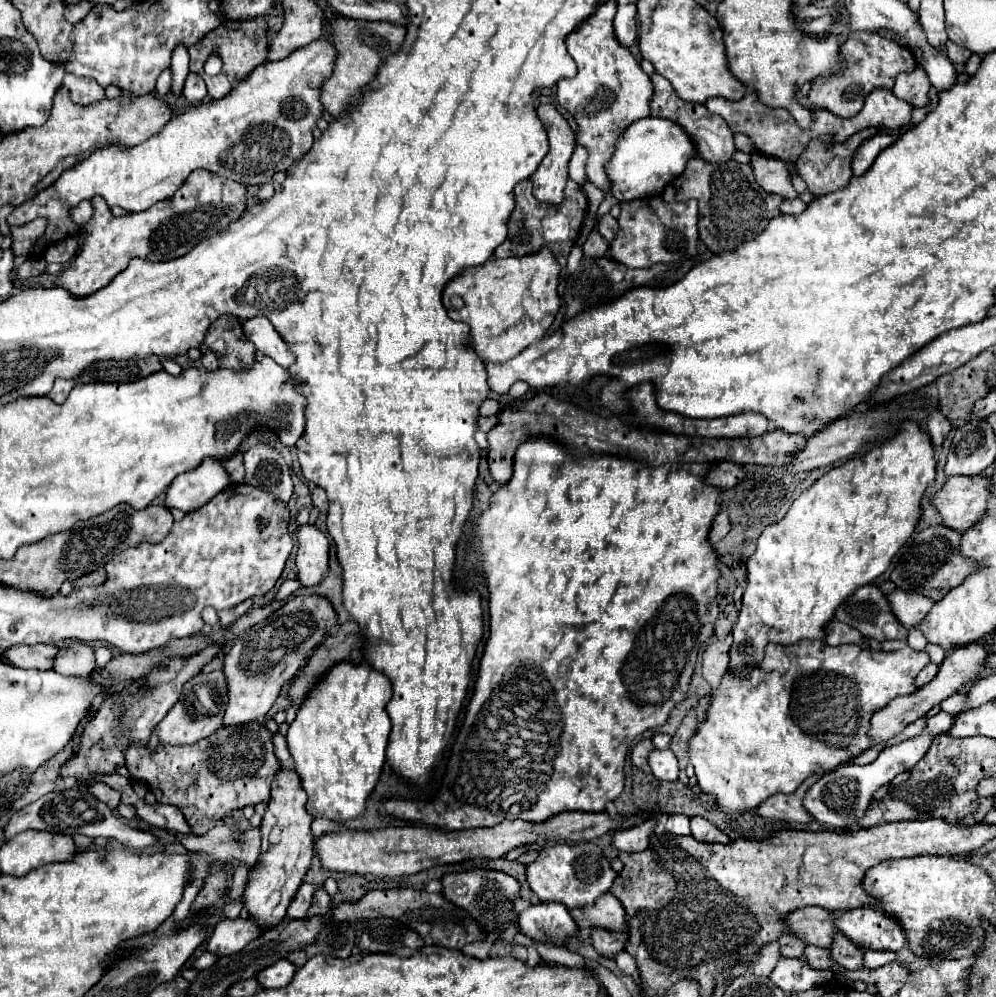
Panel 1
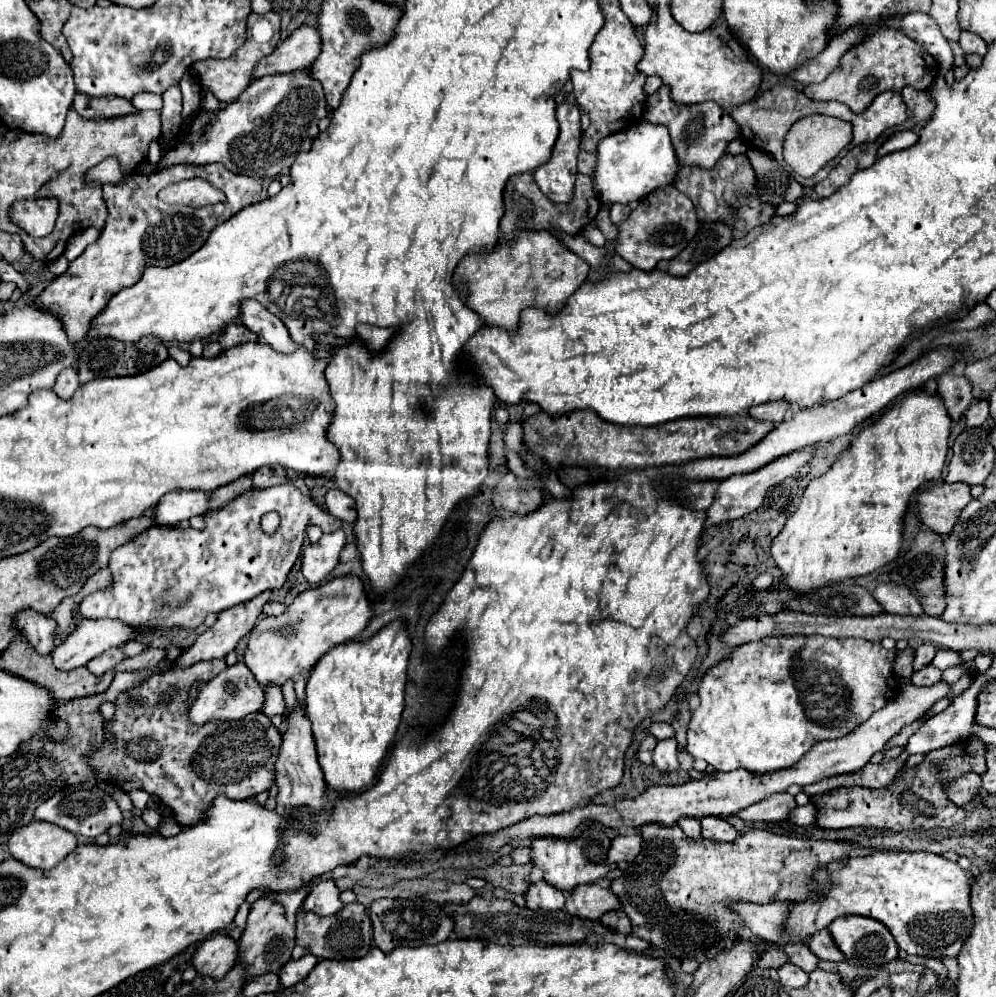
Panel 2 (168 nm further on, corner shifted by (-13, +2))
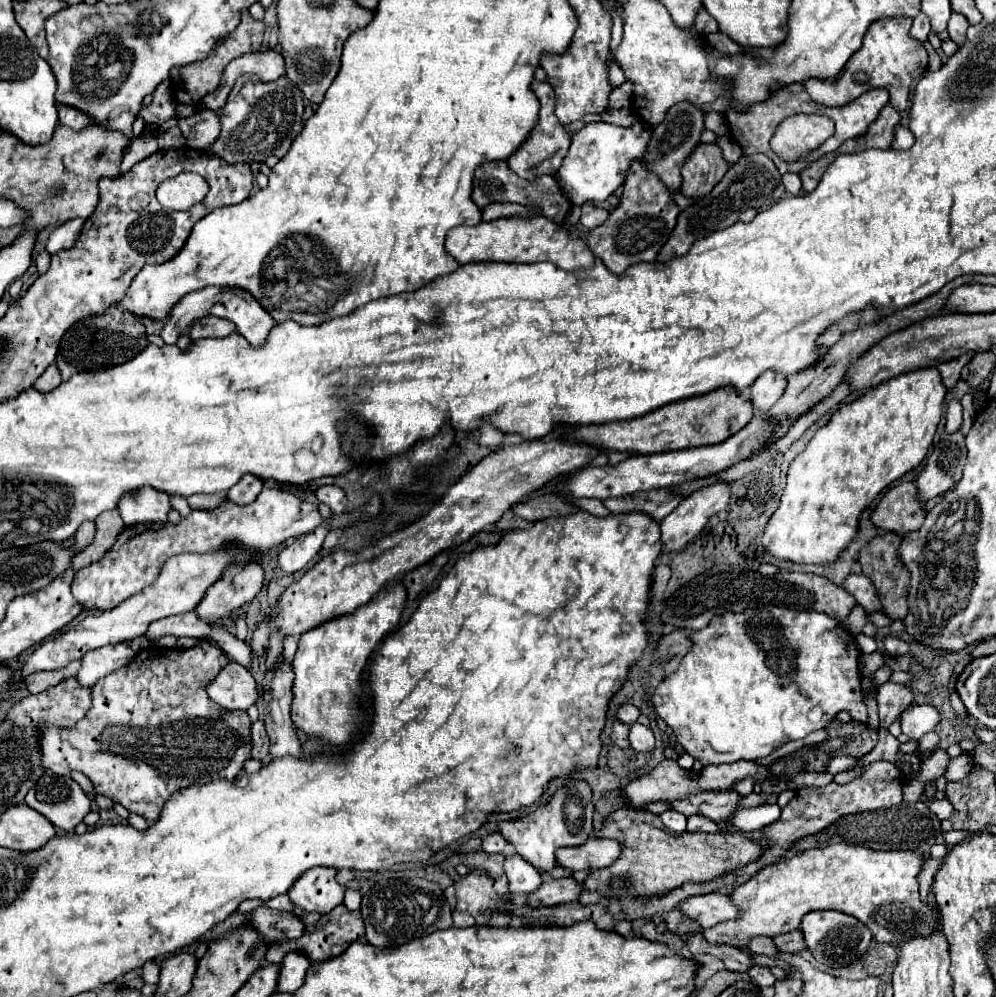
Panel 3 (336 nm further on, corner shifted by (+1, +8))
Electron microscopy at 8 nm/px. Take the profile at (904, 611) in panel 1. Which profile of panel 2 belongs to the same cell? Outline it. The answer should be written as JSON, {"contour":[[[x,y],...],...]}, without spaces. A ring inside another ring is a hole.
{"contour":[[[885,582],[877,584],[877,588],[871,592],[875,600],[883,606],[887,614],[901,614],[901,616],[923,616],[923,606],[919,600],[903,586]]]}

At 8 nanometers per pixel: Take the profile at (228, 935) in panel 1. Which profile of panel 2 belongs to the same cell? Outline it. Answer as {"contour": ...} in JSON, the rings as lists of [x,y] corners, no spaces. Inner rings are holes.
{"contour":[[[217,934],[207,938],[191,958],[197,976],[211,976],[213,980],[221,980],[235,966],[235,948],[237,942],[229,936]]]}

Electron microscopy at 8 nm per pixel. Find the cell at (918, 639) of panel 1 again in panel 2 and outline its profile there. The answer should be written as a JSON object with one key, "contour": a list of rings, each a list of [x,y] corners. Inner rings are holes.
{"contour":[[[921,644],[917,650],[915,650],[915,660],[913,660],[913,668],[919,670],[921,666],[927,666],[931,664],[933,656],[935,656],[935,646],[933,644]]]}

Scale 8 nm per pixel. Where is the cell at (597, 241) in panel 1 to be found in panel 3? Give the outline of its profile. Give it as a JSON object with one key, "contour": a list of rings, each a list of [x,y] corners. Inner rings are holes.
{"contour":[[[587,202],[587,204],[581,206],[581,218],[579,218],[579,222],[581,222],[587,230],[593,230],[593,228],[597,228],[599,224],[603,224],[607,216],[609,216],[607,210],[603,210],[603,208]]]}

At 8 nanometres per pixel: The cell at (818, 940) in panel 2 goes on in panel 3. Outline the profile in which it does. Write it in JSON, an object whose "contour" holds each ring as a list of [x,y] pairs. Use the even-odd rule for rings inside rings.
{"contour":[[[795,930],[791,934],[781,934],[775,938],[775,944],[781,952],[799,952],[799,950],[805,950],[805,940],[803,940],[803,932]]]}

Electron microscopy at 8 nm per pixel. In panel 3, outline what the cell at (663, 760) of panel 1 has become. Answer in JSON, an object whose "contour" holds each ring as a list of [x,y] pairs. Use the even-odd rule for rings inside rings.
{"contour":[[[639,722],[631,726],[629,742],[631,742],[631,748],[635,752],[653,752],[655,750],[653,730],[649,726],[645,726],[645,724],[639,724]]]}

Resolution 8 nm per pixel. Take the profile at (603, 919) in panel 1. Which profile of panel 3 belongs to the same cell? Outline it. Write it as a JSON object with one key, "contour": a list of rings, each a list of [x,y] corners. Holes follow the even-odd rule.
{"contour":[[[571,876],[571,878],[545,878],[541,888],[527,896],[527,902],[531,906],[557,906],[565,902],[577,902],[581,896],[583,886]]]}

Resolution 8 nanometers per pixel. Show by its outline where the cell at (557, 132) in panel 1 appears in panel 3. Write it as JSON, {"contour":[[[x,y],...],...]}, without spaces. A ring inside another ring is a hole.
{"contour":[[[533,82],[533,92],[537,94],[539,102],[541,102],[541,110],[539,110],[539,122],[537,126],[531,130],[529,138],[523,142],[523,146],[507,160],[509,162],[509,168],[519,174],[521,178],[533,182],[535,178],[539,176],[545,176],[545,174],[557,174],[559,172],[559,166],[569,150],[569,144],[571,144],[571,136],[567,134],[565,126],[557,120],[555,116],[555,92],[553,88],[549,86],[549,82]]]}

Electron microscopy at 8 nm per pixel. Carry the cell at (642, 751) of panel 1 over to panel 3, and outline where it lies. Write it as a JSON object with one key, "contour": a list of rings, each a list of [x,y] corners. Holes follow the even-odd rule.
{"contour":[[[617,720],[617,722],[613,724],[611,740],[613,740],[619,748],[625,748],[625,750],[627,750],[627,748],[631,748],[631,744],[629,744],[629,726]]]}

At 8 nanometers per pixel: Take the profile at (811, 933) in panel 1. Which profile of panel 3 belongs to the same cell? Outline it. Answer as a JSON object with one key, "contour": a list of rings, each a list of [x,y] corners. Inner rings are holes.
{"contour":[[[721,892],[693,896],[685,902],[681,902],[679,908],[689,918],[697,920],[703,928],[711,928],[719,922],[739,918],[739,914],[741,914],[739,908],[731,902],[731,898],[727,894],[721,894]]]}

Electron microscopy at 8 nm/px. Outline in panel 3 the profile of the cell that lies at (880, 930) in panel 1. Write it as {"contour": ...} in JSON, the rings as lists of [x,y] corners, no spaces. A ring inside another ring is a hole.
{"contour":[[[809,912],[801,922],[801,932],[805,934],[807,948],[813,952],[813,956],[831,968],[841,968],[857,962],[869,950],[873,940],[871,930],[863,922],[843,912]]]}

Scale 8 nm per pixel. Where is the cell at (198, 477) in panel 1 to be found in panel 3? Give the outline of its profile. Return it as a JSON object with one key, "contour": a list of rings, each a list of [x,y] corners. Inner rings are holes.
{"contour":[[[151,486],[125,494],[119,506],[125,526],[141,522],[167,522],[169,510],[171,510],[171,496]]]}

